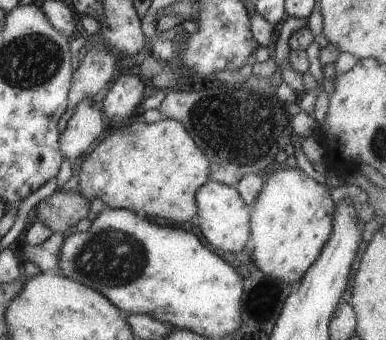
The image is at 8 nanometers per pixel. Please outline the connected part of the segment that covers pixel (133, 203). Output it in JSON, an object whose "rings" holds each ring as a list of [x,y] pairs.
{"rings":[[[164,118],[158,122],[137,122],[113,131],[105,137],[87,157],[79,169],[77,192],[89,201],[98,197],[104,205],[134,211],[143,217],[161,217],[169,223],[183,225],[187,221],[196,221],[198,205],[195,194],[199,187],[210,179],[210,159],[193,141],[183,123],[176,119]]]}

